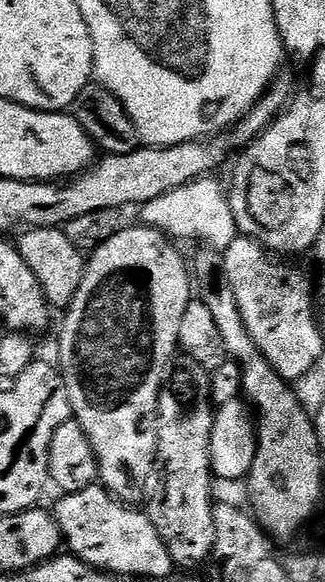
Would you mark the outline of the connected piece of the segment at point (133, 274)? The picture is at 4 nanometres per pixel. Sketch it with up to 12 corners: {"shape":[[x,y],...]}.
{"shape":[[165,233],[94,248],[64,313],[72,419],[140,505],[195,284]]}

